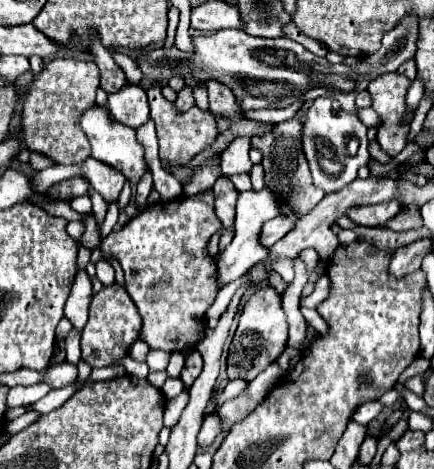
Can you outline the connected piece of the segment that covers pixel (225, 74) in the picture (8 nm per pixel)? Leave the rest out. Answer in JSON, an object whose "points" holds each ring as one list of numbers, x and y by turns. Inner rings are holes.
{"points":[[405,18,395,30,383,36,381,48,367,56,357,68,345,68,343,64,331,62,315,62,315,56,301,48,301,44,289,38,253,38,243,30,217,30,209,36,191,36,193,50,183,52,175,44,159,46,153,50,141,50,135,58,143,76,151,82,167,82,171,76,195,78,195,80,217,80,225,84,239,100,241,110,257,110,257,108,287,108,293,102,311,102,317,96,337,98,345,112,357,116,357,108,353,106,355,96,367,88,367,82,379,74,395,72,405,60,413,58,417,50,417,18]]}

